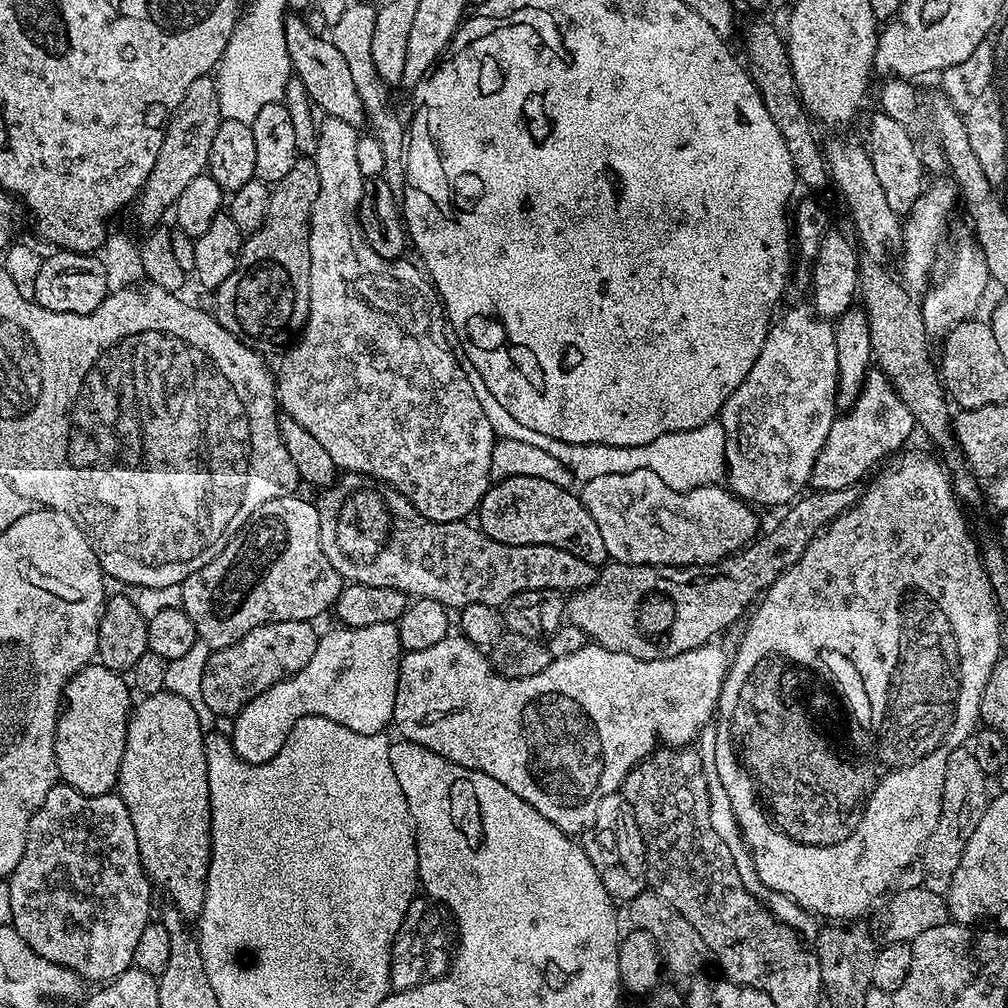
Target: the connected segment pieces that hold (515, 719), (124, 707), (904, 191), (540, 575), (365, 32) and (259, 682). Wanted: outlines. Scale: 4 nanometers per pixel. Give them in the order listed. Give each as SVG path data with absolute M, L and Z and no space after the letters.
M450 634L442 642L438 642L435 646L430 646L430 650L403 653L400 661L396 705L394 706L392 718L395 727L400 727L401 733L399 735L403 739L413 740L415 744L426 746L434 754L438 754L458 766L473 768L479 772L490 774L490 778L498 778L498 782L502 782L502 786L506 786L506 790L514 790L514 794L518 794L518 798L522 798L530 806L534 806L534 810L538 810L538 814L550 818L550 822L554 822L554 826L558 826L566 833L577 834L576 832L582 831L583 828L589 827L588 829L591 829L597 823L598 813L605 803L606 797L598 794L598 792L594 792L594 784L596 784L598 768L600 768L600 764L598 764L598 746L586 744L582 740L576 740L576 710L586 710L586 714L588 714L588 710L590 712L626 710L626 706L628 706L630 712L626 712L626 714L636 714L638 716L636 720L628 720L628 722L630 724L636 722L636 726L642 726L642 752L645 753L642 754L642 760L648 759L653 752L657 751L658 744L656 744L656 739L660 739L664 743L661 745L667 746L672 750L679 750L691 745L693 743L691 740L707 724L709 727L713 723L720 702L720 691L724 685L724 679L728 677L730 652L727 652L722 645L716 643L709 642L698 646L694 650L683 652L674 658L666 658L665 660L639 660L638 658L630 658L628 654L611 652L598 644L589 642L584 645L582 650L578 650L566 658L553 660L550 666L546 666L546 670L542 670L542 674L531 676L530 678L522 678L521 680L508 680L492 667L489 657L481 649L473 646L465 636Z
M99 662L87 664L77 676L73 676L72 679L68 681L68 687L64 690L60 720L56 723L56 770L59 779L63 781L63 783L68 784L74 790L78 790L84 796L107 796L117 787L120 779L120 767L122 766L122 754L126 750L128 718L130 709L134 704L134 700L131 700L131 698L128 697L128 692L130 693L130 685L127 679L125 679L121 673L112 672L109 668L105 668L104 665Z
M876 112L872 116L872 126L868 134L869 141L867 140L870 145L874 174L878 174L878 182L882 182L882 194L886 194L886 202L890 210L894 210L897 214L911 212L918 198L926 190L924 157L921 149L916 149L916 144L907 130L905 125L896 121L895 115L887 116L884 112Z
M365 493L364 496L356 496L342 509L342 514L338 514L331 521L328 529L328 535L324 537L324 553L330 562L330 566L334 566L334 570L339 574L341 581L348 584L365 584L374 587L389 587L390 590L402 591L409 598L423 598L433 600L434 602L442 602L444 607L449 610L459 610L468 604L491 604L493 606L504 606L511 601L513 596L520 592L538 592L546 588L555 588L557 590L579 590L588 588L594 583L598 575L597 565L590 562L582 562L582 558L574 558L574 554L570 554L561 548L554 546L542 546L541 544L503 544L497 540L491 540L487 534L481 532L479 527L473 526L471 523L463 520L455 520L454 522L434 522L427 520L422 514L418 514L418 510L414 510L414 506L405 497L402 502L398 500L398 504L390 504L390 500L381 493Z
M362 2L349 3L342 18L331 27L330 39L334 46L338 47L338 52L346 60L353 77L354 86L357 87L358 96L362 99L365 117L369 120L371 133L382 143L382 150L386 157L386 165L383 166L381 181L387 186L391 196L396 202L403 201L405 186L408 175L405 170L406 155L406 135L404 136L404 126L398 121L396 115L388 115L388 91L389 85L378 74L374 59L372 59L372 39L374 35L375 18L377 9L374 6Z
M276 620L250 630L230 646L215 649L202 669L199 685L200 698L211 715L235 717L246 702L289 676L296 676L316 653L318 632L312 627L306 620Z

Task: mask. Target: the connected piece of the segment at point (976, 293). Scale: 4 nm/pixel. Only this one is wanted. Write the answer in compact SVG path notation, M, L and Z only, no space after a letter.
M977 243L960 245L954 257L948 262L948 268L940 276L936 286L922 298L920 308L926 330L932 338L947 337L964 320L973 319L984 300L984 291L990 285L989 268L985 254Z

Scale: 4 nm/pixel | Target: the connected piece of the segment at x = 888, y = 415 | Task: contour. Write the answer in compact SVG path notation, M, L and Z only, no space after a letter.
M879 370L869 371L864 391L856 401L854 415L856 425L852 428L852 436L833 434L820 451L810 481L813 489L821 492L851 489L852 484L858 483L883 456L896 451L899 453L899 448L907 442L908 435L917 427L905 402L902 402L887 377Z

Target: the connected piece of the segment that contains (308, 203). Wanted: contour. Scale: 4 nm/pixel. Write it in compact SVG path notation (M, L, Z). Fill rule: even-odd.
M297 158L294 166L290 166L290 171L286 174L286 178L282 178L276 184L271 185L268 194L268 205L266 206L266 214L264 221L260 223L257 231L251 233L240 245L240 257L234 266L234 274L230 274L230 278L226 278L226 282L222 282L214 290L216 296L216 308L214 307L214 315L226 330L230 330L230 334L234 334L247 348L261 354L269 354L275 348L284 350L293 343L294 337L303 329L304 323L308 320L308 307L310 306L310 226L312 225L312 207L318 198L322 187L322 178L318 174L318 166L315 159Z

